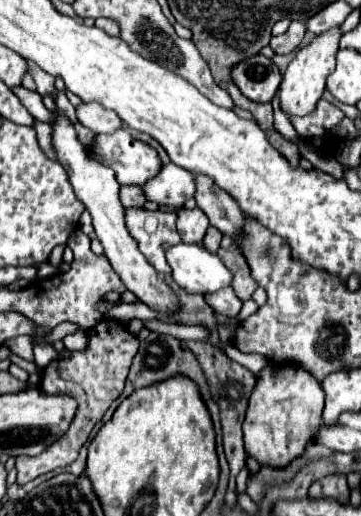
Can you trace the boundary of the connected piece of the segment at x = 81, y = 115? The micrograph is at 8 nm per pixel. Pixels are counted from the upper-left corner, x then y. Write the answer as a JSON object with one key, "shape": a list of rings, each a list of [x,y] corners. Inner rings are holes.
{"shape":[[[81,103],[75,107],[75,111],[77,121],[93,133],[111,133],[121,127],[119,115],[115,115],[115,111],[109,111],[99,103]]]}

